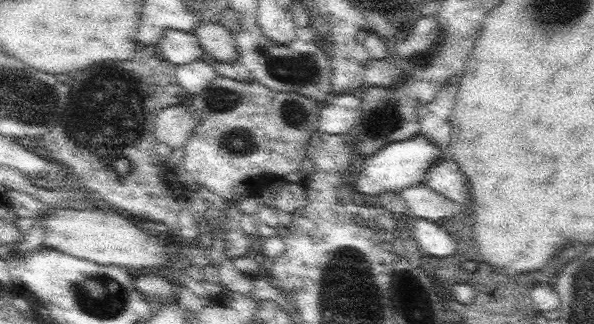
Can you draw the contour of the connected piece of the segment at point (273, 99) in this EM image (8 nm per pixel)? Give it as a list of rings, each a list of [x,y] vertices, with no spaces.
[[[216,76],[200,94],[190,97],[199,124],[185,145],[183,167],[197,185],[226,201],[225,254],[234,261],[251,254],[251,240],[242,225],[240,199],[259,193],[302,167],[309,138],[319,126],[322,103],[296,92],[270,90],[259,81],[238,81]]]

